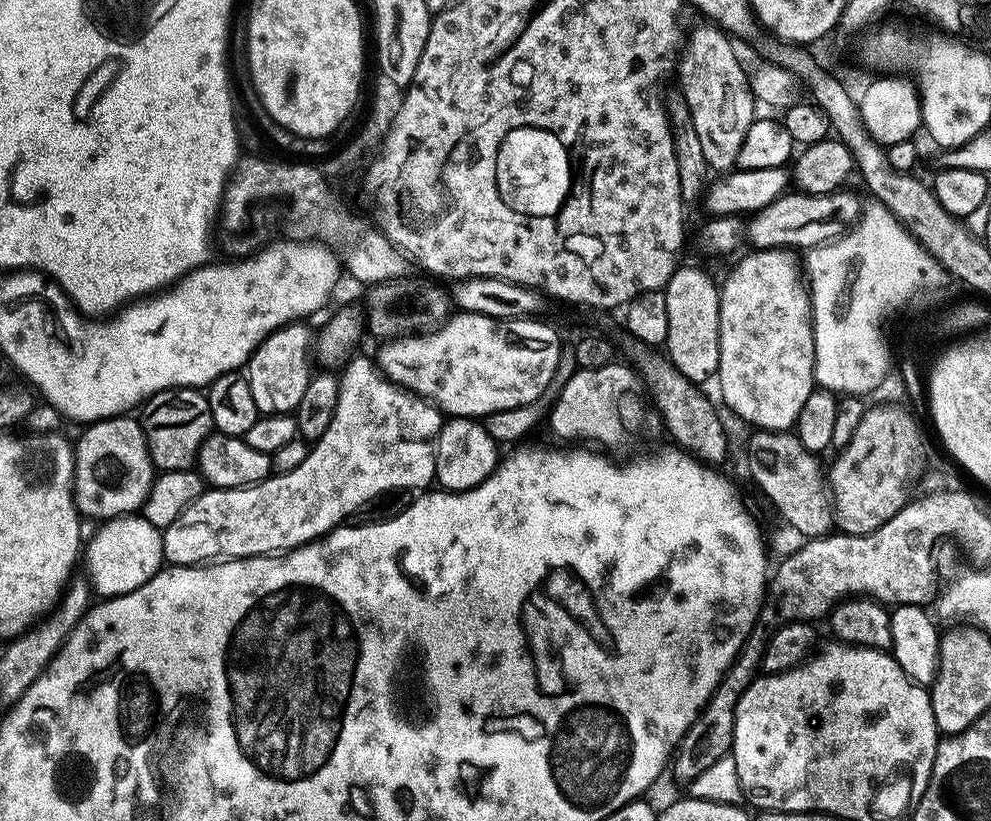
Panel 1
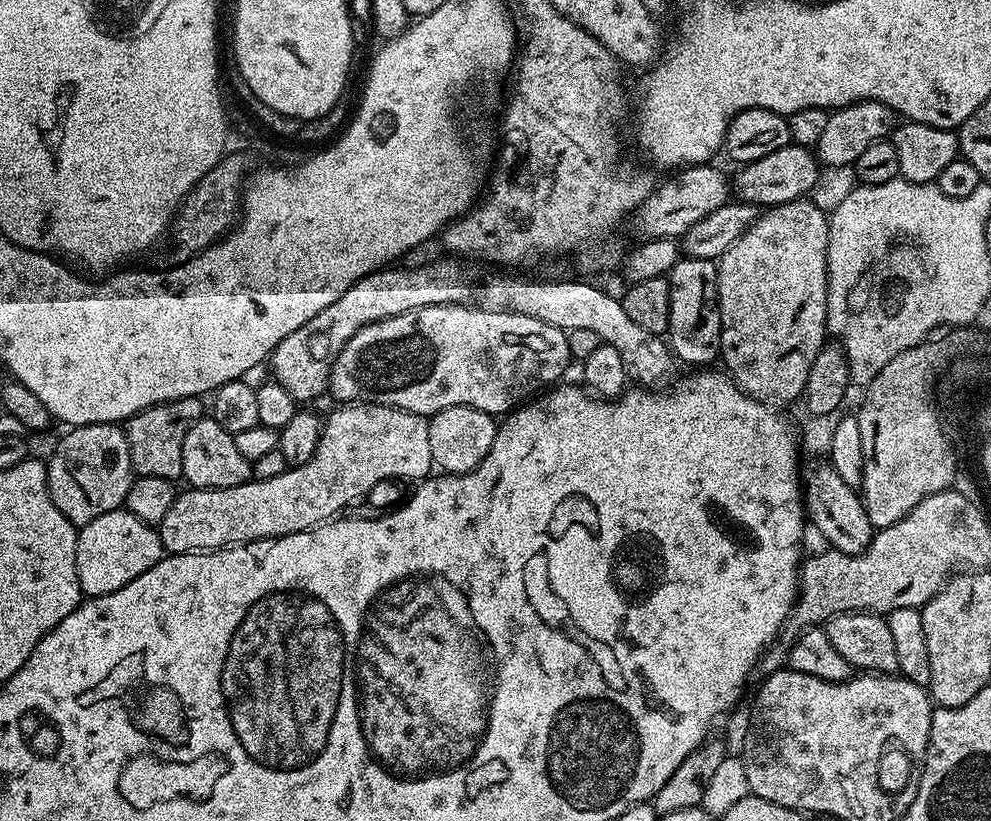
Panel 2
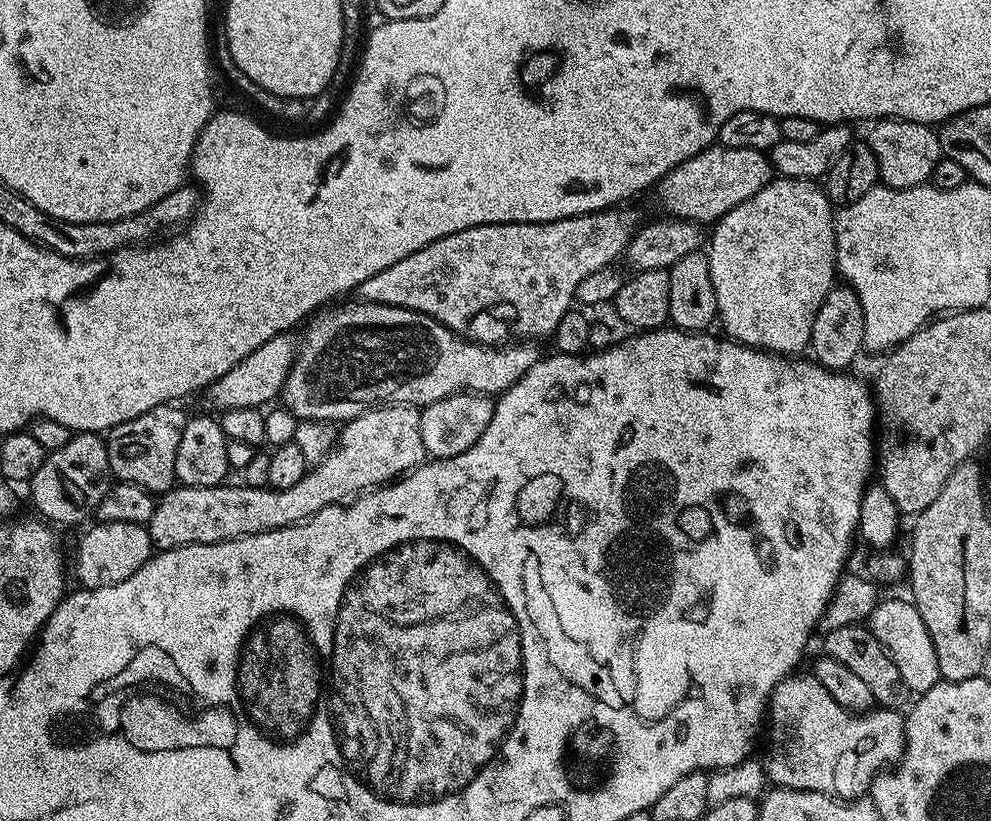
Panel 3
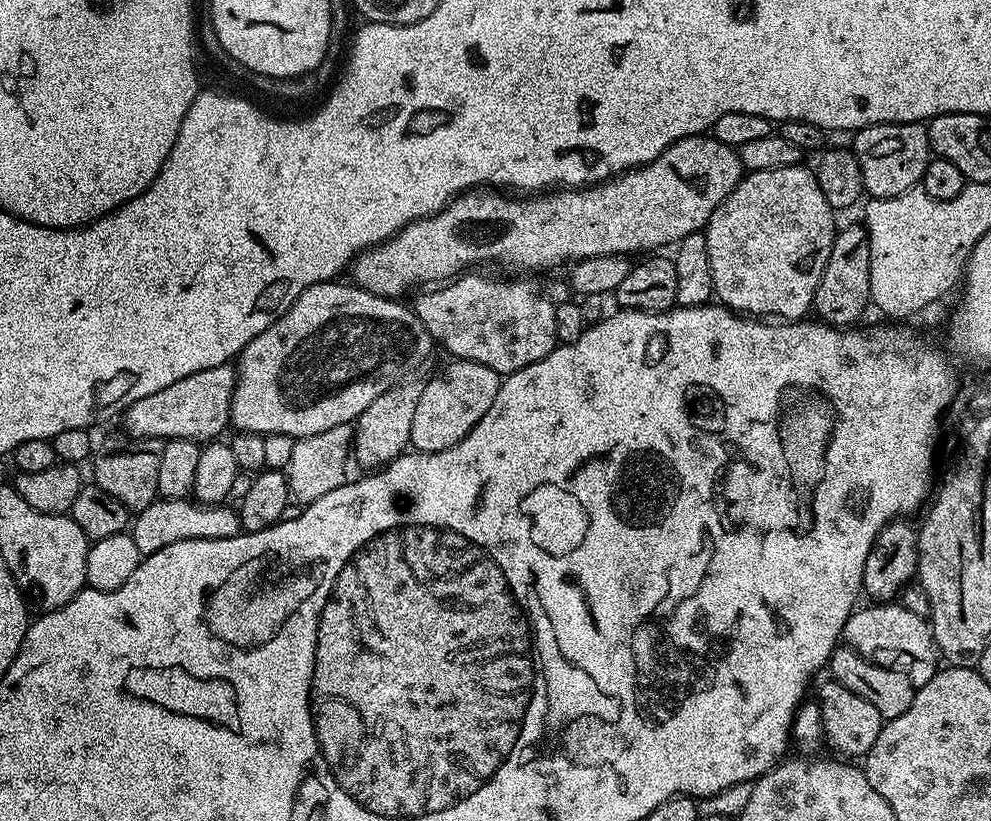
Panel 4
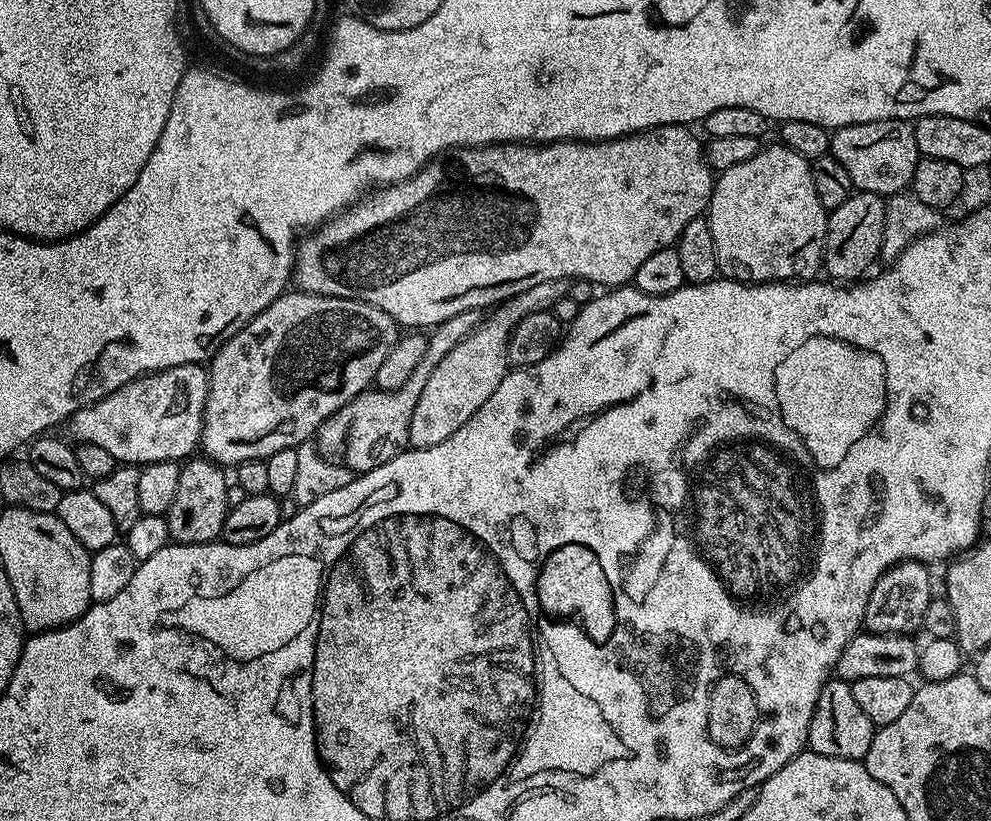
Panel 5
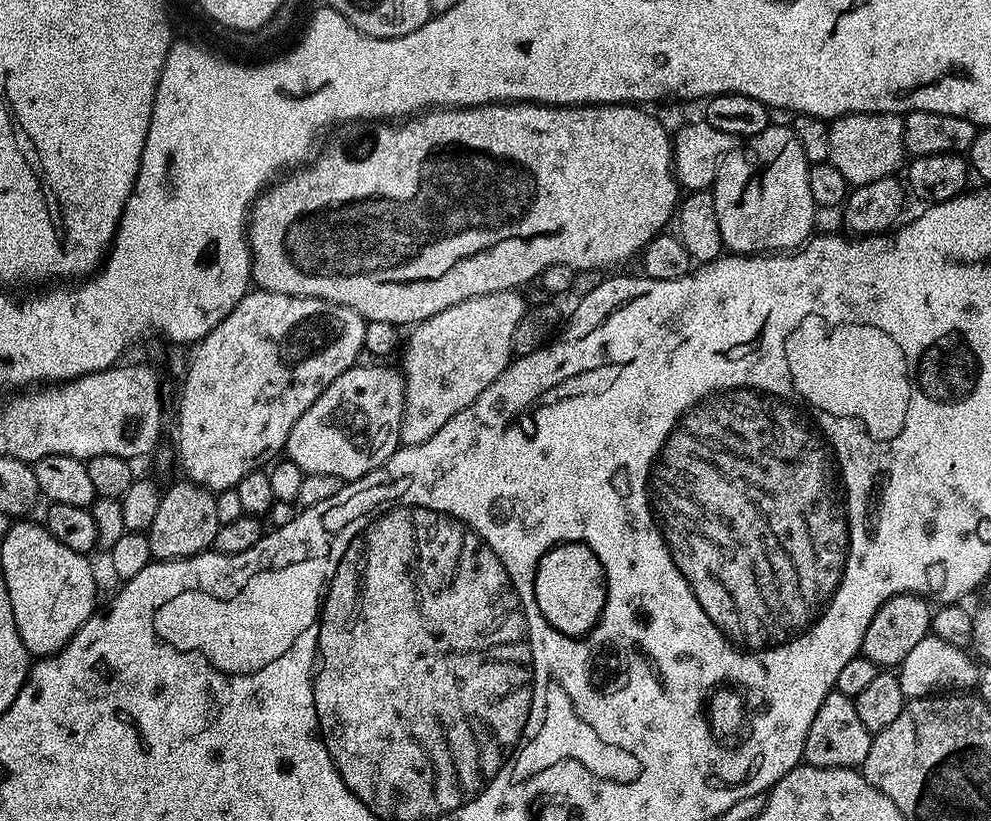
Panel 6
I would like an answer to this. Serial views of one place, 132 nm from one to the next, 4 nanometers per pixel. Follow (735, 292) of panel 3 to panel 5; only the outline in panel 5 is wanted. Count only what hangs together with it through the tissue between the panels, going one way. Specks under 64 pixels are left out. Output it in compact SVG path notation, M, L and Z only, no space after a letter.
M773 142L769 148L761 147L754 158L746 158L746 162L738 162L738 166L719 173L712 185L706 219L710 234L714 234L717 273L723 279L741 280L743 284L811 281L824 262L828 214L829 209L818 202L810 161L779 142Z

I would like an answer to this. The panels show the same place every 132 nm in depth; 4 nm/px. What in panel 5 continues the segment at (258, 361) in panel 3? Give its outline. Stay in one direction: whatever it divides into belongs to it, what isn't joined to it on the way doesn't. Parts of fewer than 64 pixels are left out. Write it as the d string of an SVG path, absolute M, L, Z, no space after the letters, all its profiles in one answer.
M203 363L170 366L161 372L149 372L137 380L126 382L117 392L77 410L67 421L67 435L81 444L92 443L108 450L124 466L143 466L163 460L183 462L200 448L207 397L208 369Z

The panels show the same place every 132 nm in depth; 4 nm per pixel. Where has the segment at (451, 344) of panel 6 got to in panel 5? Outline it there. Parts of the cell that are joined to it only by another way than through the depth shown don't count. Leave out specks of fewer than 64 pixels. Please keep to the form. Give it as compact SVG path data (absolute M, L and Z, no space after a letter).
M551 280L538 282L538 286L522 290L522 294L514 294L509 300L493 307L483 317L479 328L462 339L434 367L434 372L414 407L413 417L410 418L408 442L411 447L429 448L438 446L438 442L446 442L454 430L462 427L480 409L482 402L486 402L486 398L498 390L502 378L510 371L508 339L512 337L513 330L530 314L551 310L558 298L568 296L568 286L568 280Z

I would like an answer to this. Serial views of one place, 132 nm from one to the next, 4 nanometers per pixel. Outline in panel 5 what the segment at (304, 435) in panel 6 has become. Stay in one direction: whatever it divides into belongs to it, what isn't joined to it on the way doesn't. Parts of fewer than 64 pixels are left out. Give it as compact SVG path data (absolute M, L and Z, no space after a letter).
M472 309L448 318L437 324L429 333L426 353L422 361L408 377L404 386L396 391L382 391L377 388L356 396L323 423L316 435L316 445L329 459L339 460L355 473L369 472L395 458L409 447L410 418L418 404L422 389L430 380L434 367L442 362L462 339L479 328L484 314L481 309Z

